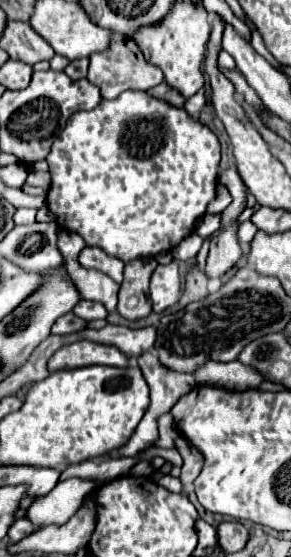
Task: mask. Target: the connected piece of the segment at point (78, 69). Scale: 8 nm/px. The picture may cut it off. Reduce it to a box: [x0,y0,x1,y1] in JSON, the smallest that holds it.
[64,58,88,80]

